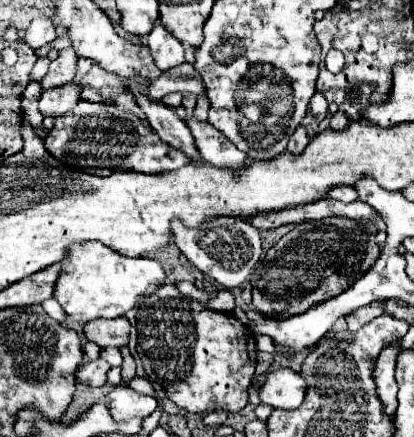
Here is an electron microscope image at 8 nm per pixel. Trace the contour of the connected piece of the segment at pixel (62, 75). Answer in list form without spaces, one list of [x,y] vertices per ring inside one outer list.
[[[71,49],[61,51],[59,57],[55,61],[51,61],[49,65],[49,73],[41,79],[43,89],[51,89],[51,87],[59,87],[69,83],[75,77],[75,65],[77,65],[77,57]]]

